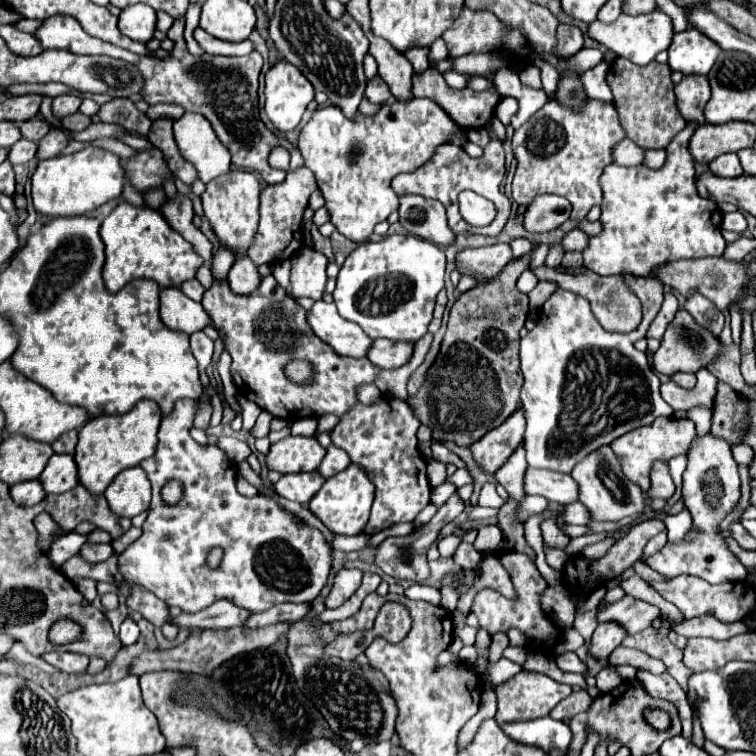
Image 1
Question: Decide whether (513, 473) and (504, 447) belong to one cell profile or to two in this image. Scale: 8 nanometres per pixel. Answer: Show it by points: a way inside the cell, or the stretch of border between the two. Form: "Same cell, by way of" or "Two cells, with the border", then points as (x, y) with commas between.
Two cells, with the border (494, 474), (509, 460), (511, 454), (514, 454), (515, 450), (522, 443)

